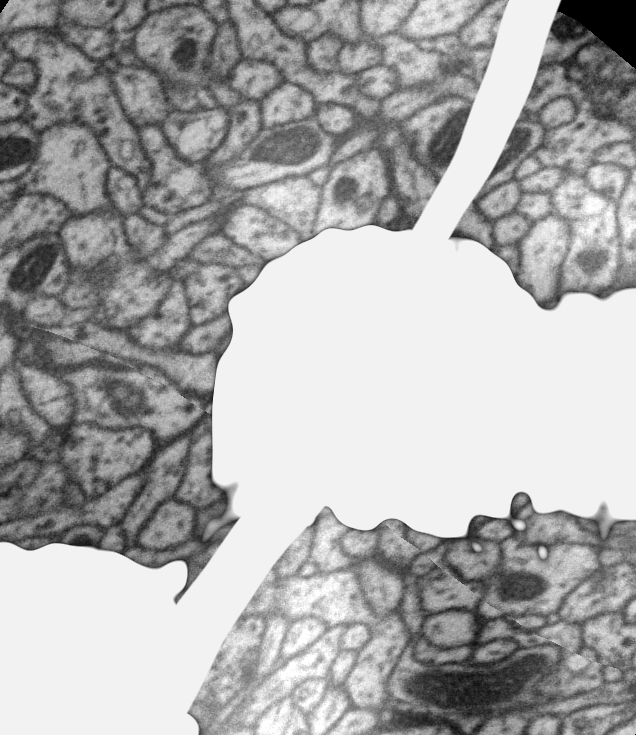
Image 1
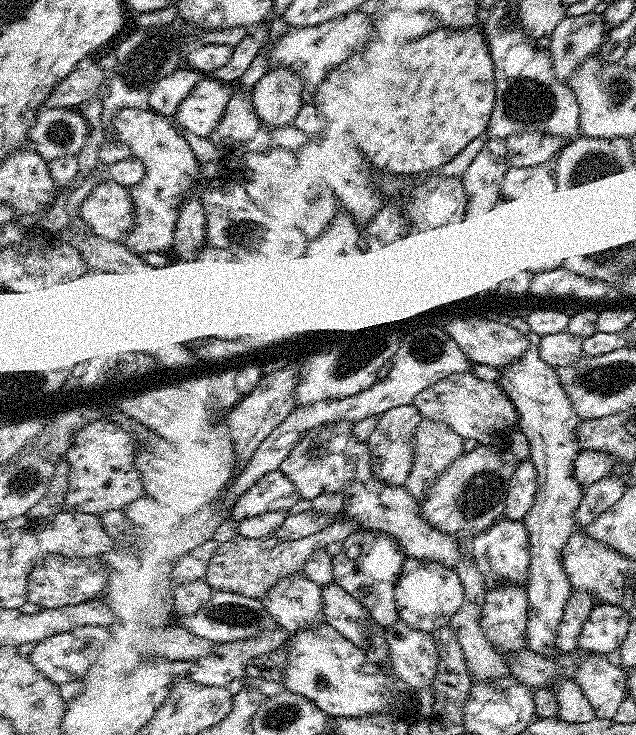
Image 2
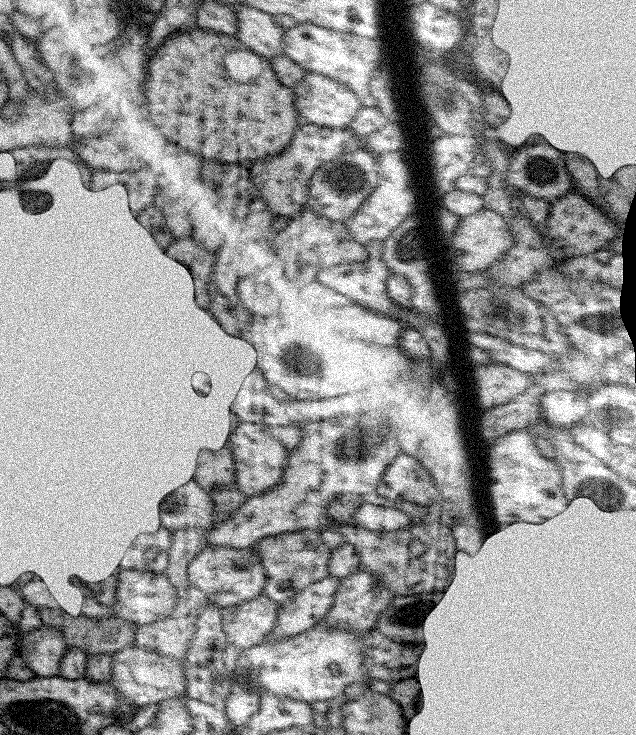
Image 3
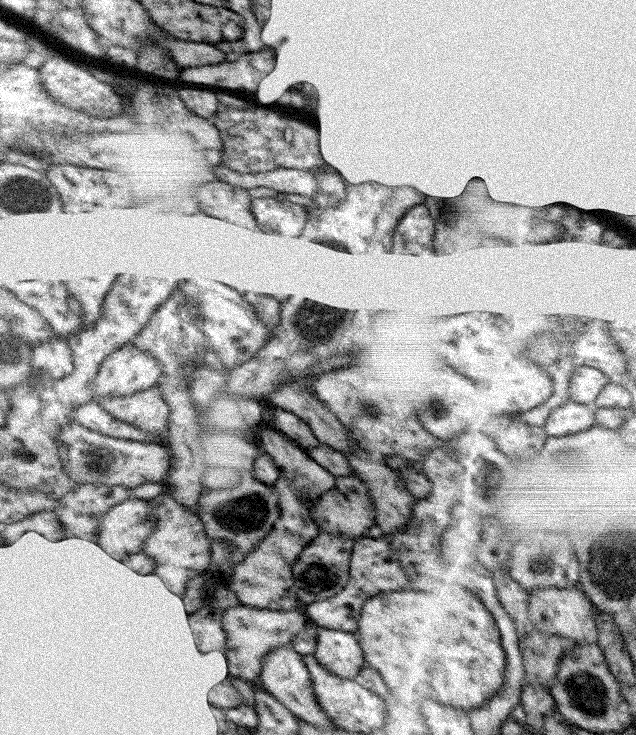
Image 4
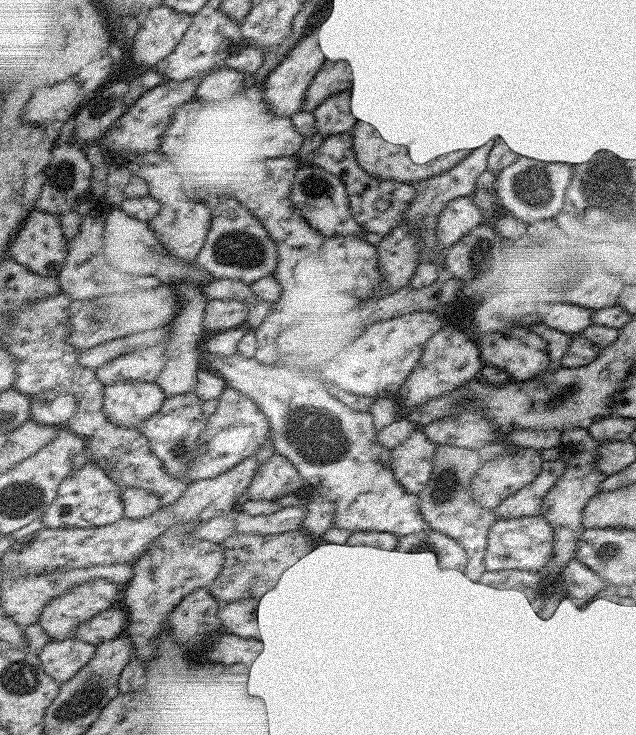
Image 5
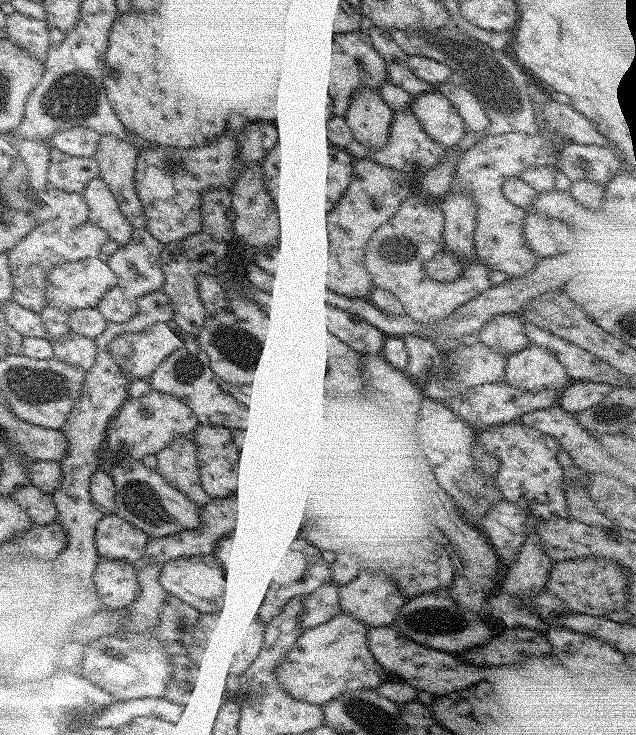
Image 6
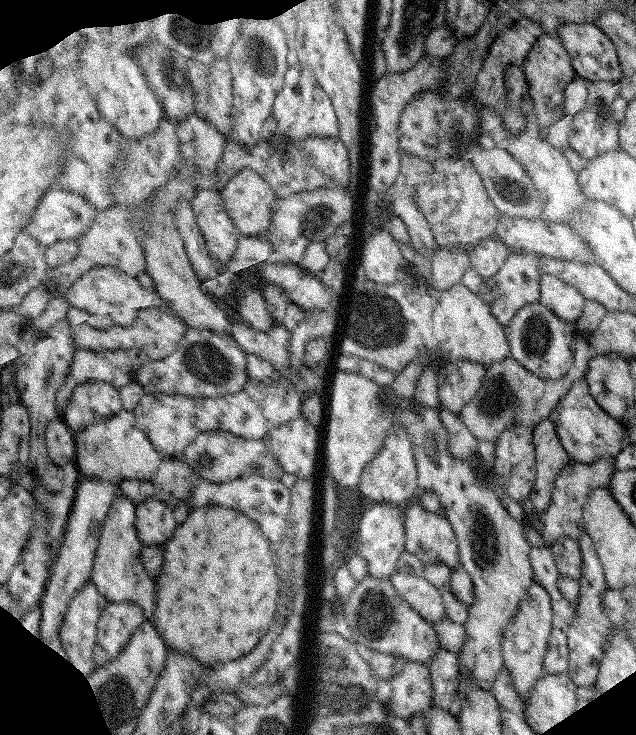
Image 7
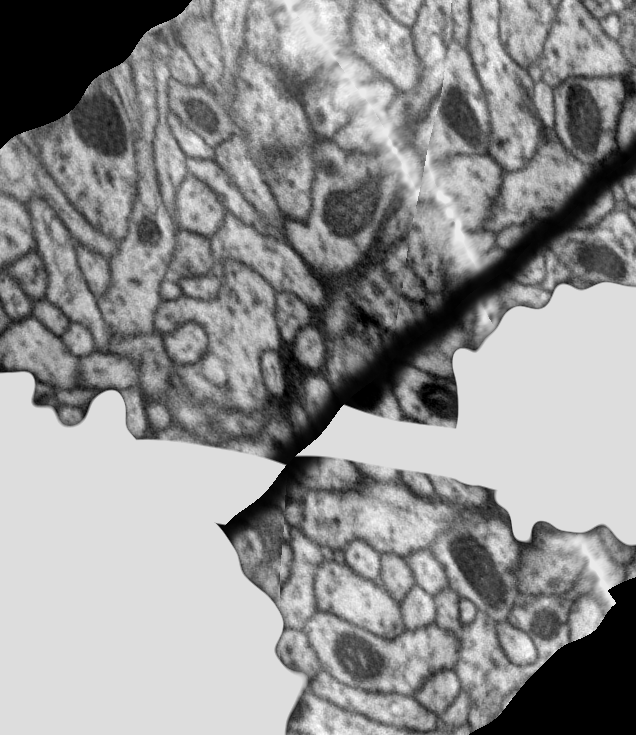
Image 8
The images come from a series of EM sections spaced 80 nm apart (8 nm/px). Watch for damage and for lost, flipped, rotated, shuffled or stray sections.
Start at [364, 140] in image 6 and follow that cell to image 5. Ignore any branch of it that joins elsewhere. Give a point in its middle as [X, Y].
[283, 90]

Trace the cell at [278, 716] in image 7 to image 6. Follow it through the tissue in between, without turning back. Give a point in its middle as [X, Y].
[32, 35]

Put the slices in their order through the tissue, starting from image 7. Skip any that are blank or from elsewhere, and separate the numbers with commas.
7, 5, 4, 3, 2, 6, 1, 8

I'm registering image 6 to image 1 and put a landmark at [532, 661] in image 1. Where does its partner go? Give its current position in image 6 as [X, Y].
[413, 36]

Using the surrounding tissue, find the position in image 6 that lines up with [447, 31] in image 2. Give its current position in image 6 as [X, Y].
[148, 21]

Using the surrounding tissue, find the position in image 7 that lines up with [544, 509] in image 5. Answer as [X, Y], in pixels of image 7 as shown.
[564, 465]

